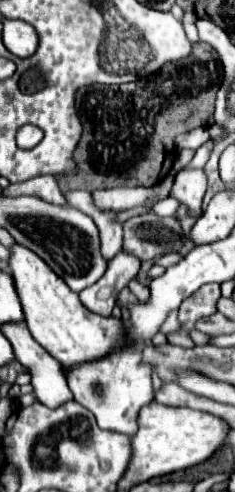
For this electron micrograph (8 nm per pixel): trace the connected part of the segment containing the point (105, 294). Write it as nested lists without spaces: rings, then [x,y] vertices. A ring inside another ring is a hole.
[[[122,249],[116,257],[108,261],[106,273],[94,285],[78,293],[82,305],[96,315],[110,317],[120,287],[126,287],[136,277],[138,269],[140,269],[140,259]]]

